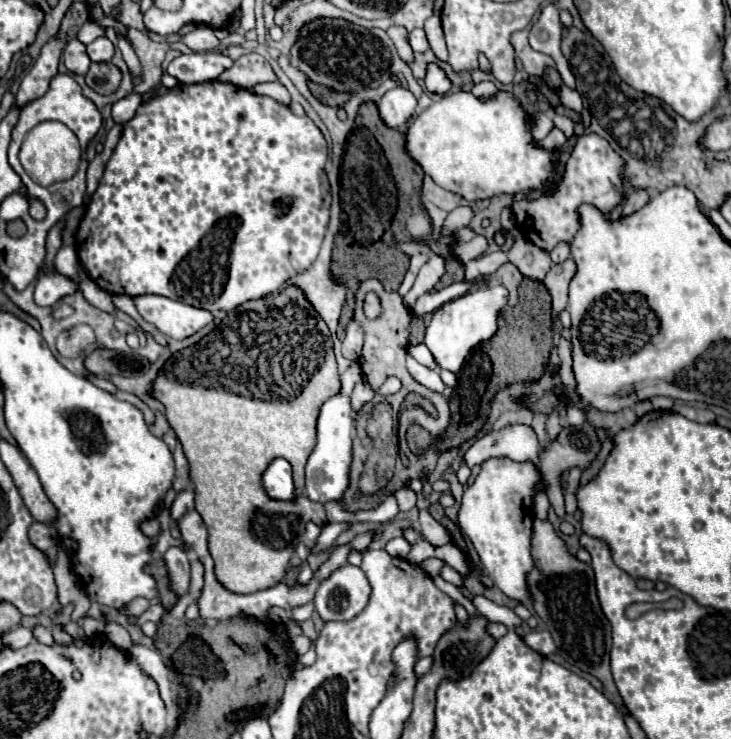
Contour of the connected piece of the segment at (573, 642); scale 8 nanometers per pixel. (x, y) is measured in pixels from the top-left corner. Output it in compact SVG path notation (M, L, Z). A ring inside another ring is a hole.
M538 518L534 520L530 554L534 566L526 574L526 584L534 612L542 618L542 622L550 630L558 646L558 652L570 664L596 676L604 684L606 696L624 712L622 698L610 674L610 646L612 646L610 622L606 620L598 604L592 566L588 562L580 562L574 554L568 552L566 542L556 534L550 520L538 520Z

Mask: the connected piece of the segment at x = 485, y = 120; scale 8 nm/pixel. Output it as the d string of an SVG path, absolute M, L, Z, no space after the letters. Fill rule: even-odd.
M498 90L494 98L488 98L488 100L482 100L478 96L474 96L472 92L452 92L452 94L444 94L438 102L434 102L432 106L428 106L424 112L420 112L408 126L408 132L406 132L406 138L408 138L408 152L412 154L412 158L416 158L416 162L424 168L424 172L438 184L442 186L444 190L450 190L462 198L466 198L468 202L476 202L476 200L486 200L486 198L492 198L496 194L518 194L518 192L526 192L526 190L544 190L546 188L546 194L552 194L556 190L556 168L560 162L554 162L552 160L552 152L538 146L532 138L532 122L530 122L530 116L528 112L522 108L520 100L512 94L512 92L504 92L504 90Z

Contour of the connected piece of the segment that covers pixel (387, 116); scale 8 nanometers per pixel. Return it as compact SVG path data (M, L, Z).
M398 86L384 94L384 98L378 102L378 110L384 118L384 124L392 128L402 128L416 112L416 98L408 88Z

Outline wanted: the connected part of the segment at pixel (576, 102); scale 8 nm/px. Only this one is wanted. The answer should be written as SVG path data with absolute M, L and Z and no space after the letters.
M562 84L560 90L558 90L558 96L560 96L560 104L566 104L568 108L572 108L576 112L582 110L582 100L580 100L580 94L576 90Z

